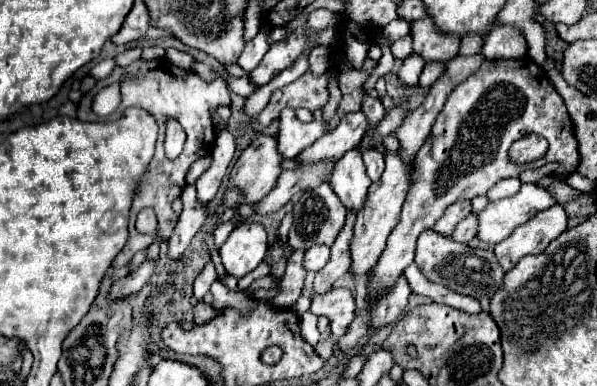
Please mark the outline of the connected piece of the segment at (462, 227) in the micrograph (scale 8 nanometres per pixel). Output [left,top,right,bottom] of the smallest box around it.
[450,214,474,244]

